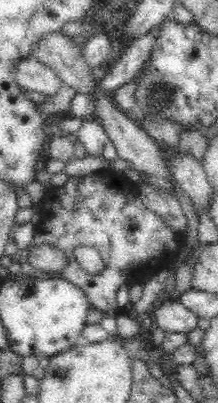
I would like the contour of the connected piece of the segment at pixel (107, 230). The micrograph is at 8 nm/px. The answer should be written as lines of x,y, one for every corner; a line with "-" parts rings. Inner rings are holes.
90,173
87,176
72,176
65,184
56,187
50,187
42,199
42,218
35,227
35,234
32,243
21,248
19,263
21,264
20,273
38,279
62,278
70,283
82,288
86,292
86,297
91,303
92,308
99,309
101,312
115,311
117,307
116,291
120,285
131,285
144,275
149,275
151,271
156,271
160,263
166,260
180,258
187,243
183,240
183,234
180,231
172,231
166,227
164,220
153,211
150,211
144,202
137,197
137,193
130,194
130,189
126,191
122,185
116,183
112,177
104,177
99,173
-
42,244
50,244
64,252
67,264
60,271
44,271
34,269
30,265
28,256
33,247
-
78,245
89,245
95,247
103,259
104,269
97,275
88,274
76,262
74,257
74,248

